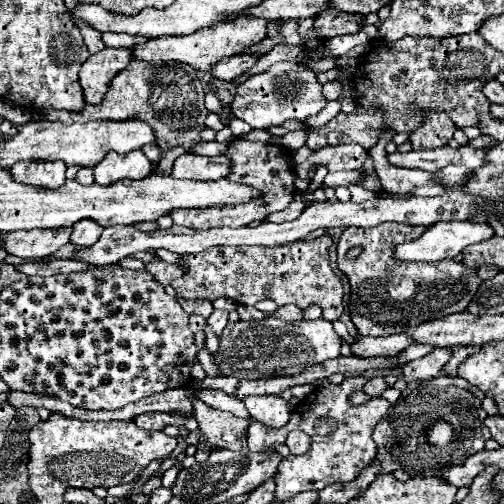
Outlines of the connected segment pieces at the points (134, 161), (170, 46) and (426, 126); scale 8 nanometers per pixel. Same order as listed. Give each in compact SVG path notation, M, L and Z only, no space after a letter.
M132 150L128 154L108 152L108 156L104 156L104 160L96 164L94 180L96 184L108 186L122 178L140 180L142 176L148 176L150 172L152 172L152 162L146 158L142 150Z
M238 16L234 20L228 20L224 24L216 24L216 28L202 28L200 32L188 34L188 36L160 36L160 38L150 38L138 46L134 46L134 58L136 60L146 60L152 64L160 62L184 62L190 64L196 70L210 70L214 64L218 64L226 56L242 54L244 50L256 46L260 40L266 38L268 32L268 20L258 18L258 16Z
M444 112L430 114L424 124L410 134L412 150L426 150L426 148L442 148L452 140L456 126Z

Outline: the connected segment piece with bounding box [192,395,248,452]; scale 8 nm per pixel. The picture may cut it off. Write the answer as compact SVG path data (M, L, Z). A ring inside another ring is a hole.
M195 395L192 396L194 416L198 420L198 428L202 432L202 442L198 448L228 448L246 452L248 420L240 420L230 412L214 410L202 404Z

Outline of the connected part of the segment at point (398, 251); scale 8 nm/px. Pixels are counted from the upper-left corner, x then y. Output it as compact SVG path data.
M436 222L418 240L396 244L392 254L396 260L410 262L440 262L454 258L462 248L488 240L494 228L476 222Z

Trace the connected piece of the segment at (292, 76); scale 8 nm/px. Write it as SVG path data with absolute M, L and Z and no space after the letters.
M276 62L262 74L250 76L246 82L238 84L236 102L232 102L232 114L248 122L252 128L280 126L286 120L306 120L318 114L328 104L322 84L316 72L306 68L302 62Z

